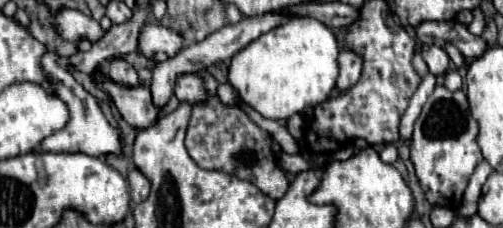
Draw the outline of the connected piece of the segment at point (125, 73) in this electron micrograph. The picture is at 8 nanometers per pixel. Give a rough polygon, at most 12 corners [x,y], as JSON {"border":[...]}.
{"border":[[113,59],[109,77],[125,87],[137,87],[137,71],[125,59]]}

